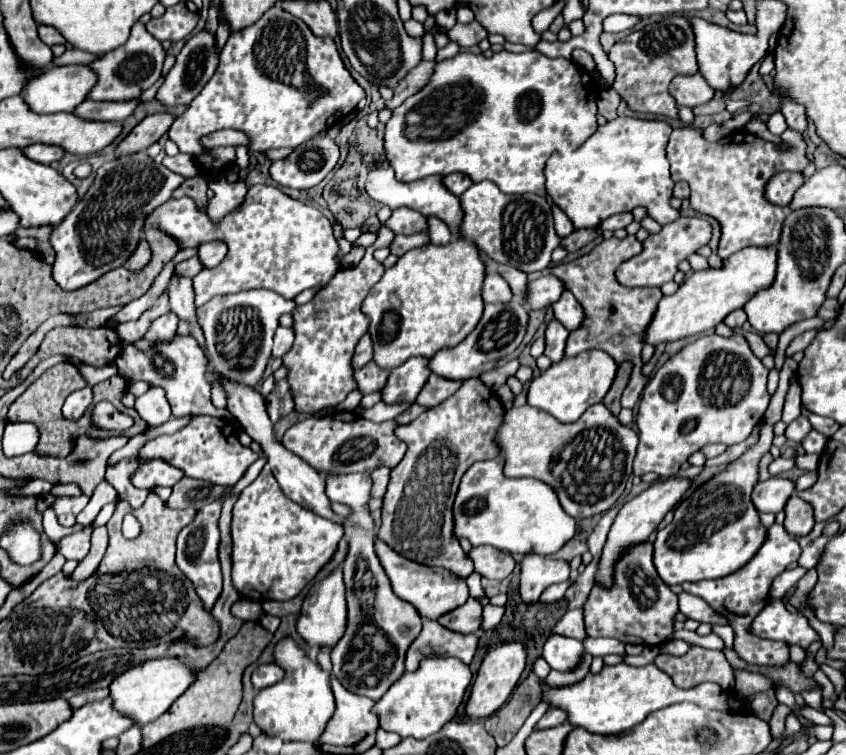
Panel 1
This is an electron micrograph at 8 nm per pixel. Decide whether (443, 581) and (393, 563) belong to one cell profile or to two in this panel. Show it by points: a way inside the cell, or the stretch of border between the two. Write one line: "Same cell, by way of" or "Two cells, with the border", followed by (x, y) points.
Same cell, by way of (418, 568)

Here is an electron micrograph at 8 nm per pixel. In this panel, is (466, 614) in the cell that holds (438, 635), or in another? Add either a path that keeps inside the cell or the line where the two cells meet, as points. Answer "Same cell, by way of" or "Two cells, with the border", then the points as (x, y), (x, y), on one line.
Two cells, with the border (438, 621), (442, 626), (444, 626), (444, 628), (448, 628), (448, 630), (452, 630), (452, 632), (459, 632), (462, 634), (480, 634)

